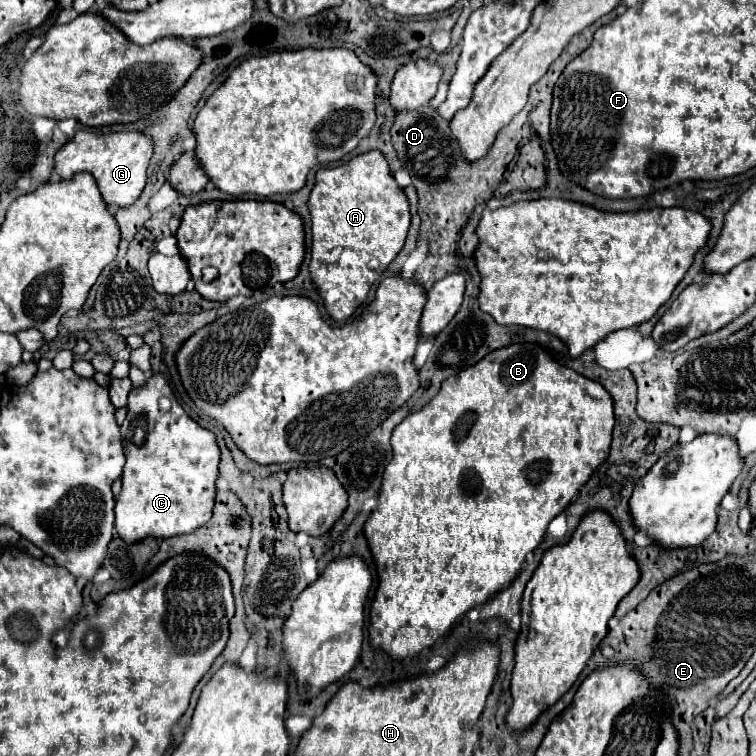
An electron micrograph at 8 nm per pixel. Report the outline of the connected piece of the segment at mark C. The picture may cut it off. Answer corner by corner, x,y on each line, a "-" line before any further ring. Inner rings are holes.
152,374
144,386
132,388
128,394
128,414
122,422
120,430
122,442
126,450
126,463
122,474
122,492
116,498
116,532
128,544
142,540
144,536
154,538
170,538
178,534
188,534
200,526
204,526
212,518
214,496
216,496
216,480
220,466
220,448
216,442
216,434
202,428
194,422
184,408
178,404
168,380
164,374

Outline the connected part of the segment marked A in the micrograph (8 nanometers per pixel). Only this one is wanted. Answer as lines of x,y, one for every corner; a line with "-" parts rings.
370,150
350,158
336,168
316,172
316,184
308,200
312,214
312,260
310,274
324,298
330,316
336,322
348,320
360,308
370,292
370,286
382,276
388,264
402,250
410,228
410,202
404,190
396,184
390,166
380,150

